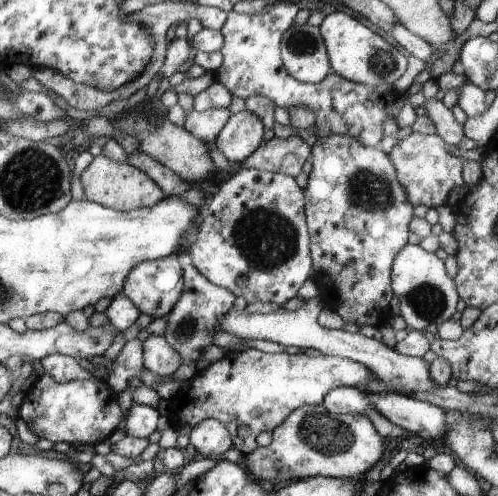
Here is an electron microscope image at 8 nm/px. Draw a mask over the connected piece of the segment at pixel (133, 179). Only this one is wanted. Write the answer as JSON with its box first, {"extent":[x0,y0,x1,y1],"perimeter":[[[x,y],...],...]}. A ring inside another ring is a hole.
{"extent":[78,155,166,212],"perimeter":[[[104,155],[94,157],[78,178],[84,189],[84,199],[122,212],[152,207],[166,197],[165,191],[142,169],[130,163],[113,161]]]}

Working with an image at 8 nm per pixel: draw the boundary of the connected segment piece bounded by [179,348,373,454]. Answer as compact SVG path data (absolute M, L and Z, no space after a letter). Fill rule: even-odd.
M244 348L228 353L189 380L187 388L182 391L185 406L179 423L194 427L204 419L222 421L232 436L233 447L243 454L251 453L258 447L256 438L260 432L276 430L297 408L320 405L324 396L336 387L354 387L364 391L372 375L366 365L346 357L263 353ZM240 426L250 428L250 434L245 438L238 435Z

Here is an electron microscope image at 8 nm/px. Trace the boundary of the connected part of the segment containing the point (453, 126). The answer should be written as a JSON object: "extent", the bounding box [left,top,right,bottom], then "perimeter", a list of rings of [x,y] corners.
{"extent":[422,98,465,146],"perimeter":[[[430,98],[423,102],[422,107],[426,109],[426,116],[433,123],[438,136],[454,146],[462,142],[465,134],[463,126],[455,120],[452,111],[441,100]]]}

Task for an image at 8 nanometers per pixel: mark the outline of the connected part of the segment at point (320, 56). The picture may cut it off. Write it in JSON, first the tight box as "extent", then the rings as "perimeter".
{"extent":[281,23,332,83],"perimeter":[[[293,23],[281,39],[281,56],[288,71],[303,83],[322,82],[332,72],[319,26]]]}

